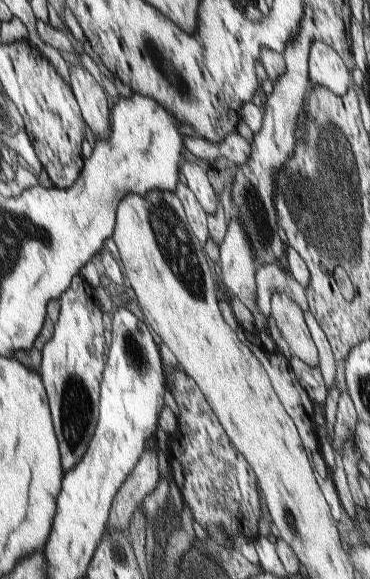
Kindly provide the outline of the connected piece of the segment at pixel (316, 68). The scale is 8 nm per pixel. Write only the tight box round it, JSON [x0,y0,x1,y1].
[310,41,351,97]

